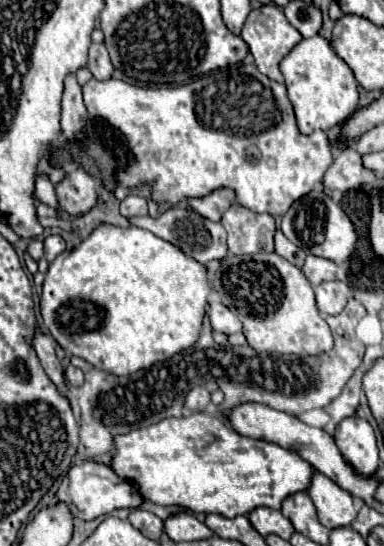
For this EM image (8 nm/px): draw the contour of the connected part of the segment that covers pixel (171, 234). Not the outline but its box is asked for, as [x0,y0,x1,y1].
[127,208,227,264]

